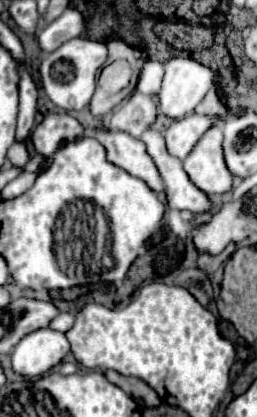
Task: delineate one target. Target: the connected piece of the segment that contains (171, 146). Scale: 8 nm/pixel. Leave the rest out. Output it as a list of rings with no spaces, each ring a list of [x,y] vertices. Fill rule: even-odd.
[[[187,115],[183,119],[173,121],[167,131],[165,131],[165,145],[167,151],[177,157],[185,159],[187,153],[193,149],[193,145],[199,141],[199,137],[215,123],[221,123],[217,117],[207,117],[207,115]]]

